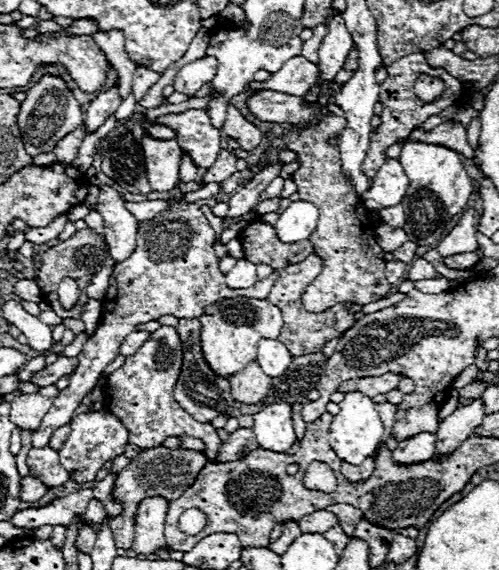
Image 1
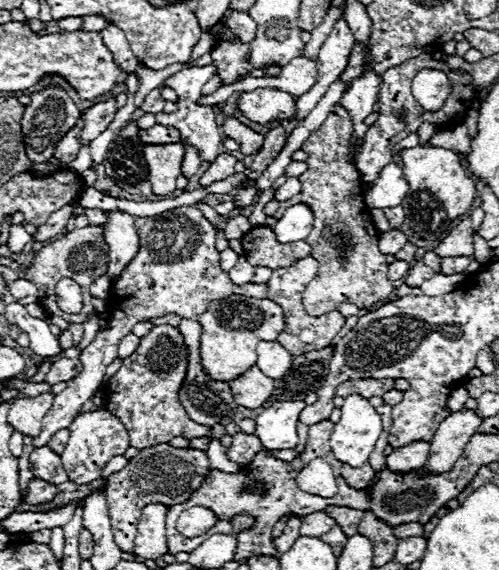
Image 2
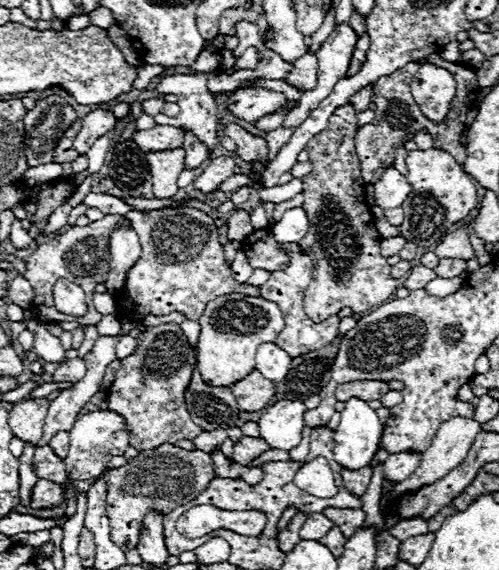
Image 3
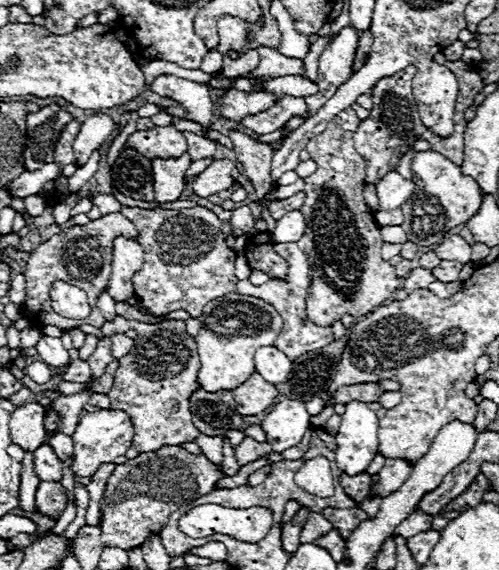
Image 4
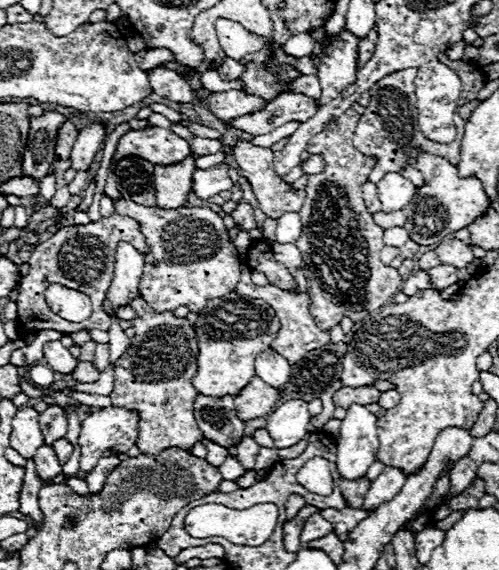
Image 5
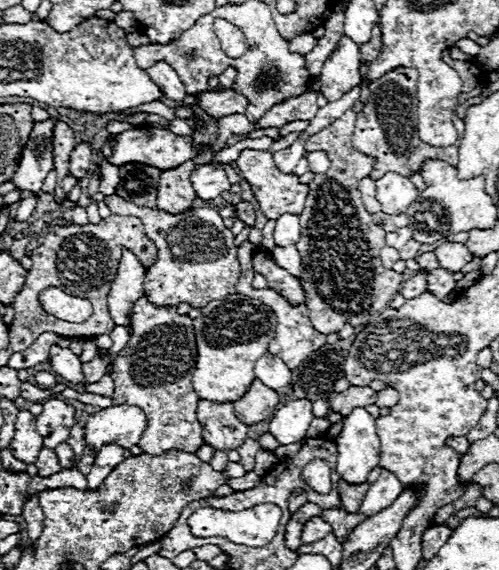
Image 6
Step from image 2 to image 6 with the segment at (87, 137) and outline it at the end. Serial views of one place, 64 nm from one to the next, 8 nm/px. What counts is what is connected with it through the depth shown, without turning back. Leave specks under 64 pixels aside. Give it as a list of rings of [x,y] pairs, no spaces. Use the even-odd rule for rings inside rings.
[[[80,144],[70,154],[70,174],[76,180],[82,180],[92,166],[92,148],[88,144]]]

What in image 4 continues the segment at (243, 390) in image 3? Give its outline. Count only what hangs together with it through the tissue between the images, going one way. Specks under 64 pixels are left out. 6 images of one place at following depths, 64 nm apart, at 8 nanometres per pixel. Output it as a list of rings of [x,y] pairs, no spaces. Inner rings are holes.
[[[254,372],[252,378],[248,378],[248,382],[244,382],[244,386],[238,386],[236,390],[232,390],[232,394],[236,400],[238,414],[256,416],[274,404],[278,390],[276,390],[276,386],[272,386],[270,382],[264,382],[264,378],[260,378],[260,374]]]

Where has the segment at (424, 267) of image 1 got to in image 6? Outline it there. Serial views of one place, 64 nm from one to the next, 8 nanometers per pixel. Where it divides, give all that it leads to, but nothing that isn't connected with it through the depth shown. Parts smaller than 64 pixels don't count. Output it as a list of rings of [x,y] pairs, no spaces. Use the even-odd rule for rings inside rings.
[[[416,274],[412,278],[408,278],[402,288],[400,288],[400,294],[406,298],[406,300],[412,300],[412,298],[418,298],[420,294],[426,292],[426,274]]]

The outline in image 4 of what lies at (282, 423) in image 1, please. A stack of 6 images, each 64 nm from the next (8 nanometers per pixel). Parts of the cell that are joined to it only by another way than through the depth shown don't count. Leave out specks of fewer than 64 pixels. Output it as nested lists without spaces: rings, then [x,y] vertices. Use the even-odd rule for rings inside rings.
[[[284,400],[276,404],[262,420],[262,430],[268,436],[272,451],[281,453],[296,446],[310,428],[310,414],[300,400]]]

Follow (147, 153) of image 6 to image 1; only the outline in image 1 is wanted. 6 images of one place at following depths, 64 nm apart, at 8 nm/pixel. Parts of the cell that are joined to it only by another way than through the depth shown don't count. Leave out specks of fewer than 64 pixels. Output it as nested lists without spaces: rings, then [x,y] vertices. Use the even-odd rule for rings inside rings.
[[[150,126],[148,134],[152,138],[156,138],[156,140],[172,140],[172,138],[176,138],[176,132],[172,128],[168,128],[168,126]]]

